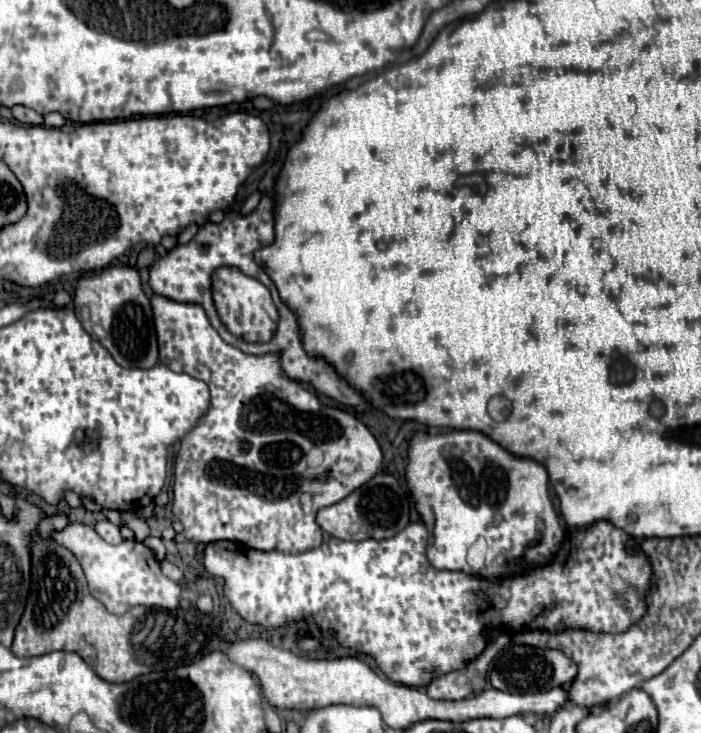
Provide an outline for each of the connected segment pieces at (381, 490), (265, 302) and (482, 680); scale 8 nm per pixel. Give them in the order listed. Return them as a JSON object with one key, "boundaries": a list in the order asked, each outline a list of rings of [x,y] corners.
{"boundaries":[[[[376,474],[372,480],[368,480],[368,484],[360,486],[344,500],[328,508],[320,508],[320,512],[316,514],[316,522],[326,534],[342,540],[382,540],[398,534],[408,526],[408,508],[408,496],[398,484],[398,480],[390,474]]],[[[220,268],[214,272],[212,294],[214,294],[216,310],[232,334],[248,342],[266,342],[274,336],[276,326],[278,326],[278,312],[264,284],[242,274],[238,268]]],[[[498,636],[492,646],[488,646],[482,654],[480,660],[472,660],[468,668],[460,668],[460,672],[448,672],[448,676],[438,676],[426,686],[428,696],[440,698],[440,700],[462,700],[474,692],[480,692],[486,684],[486,672],[488,664],[492,662],[492,656],[502,650],[508,644],[508,636]]]]}

